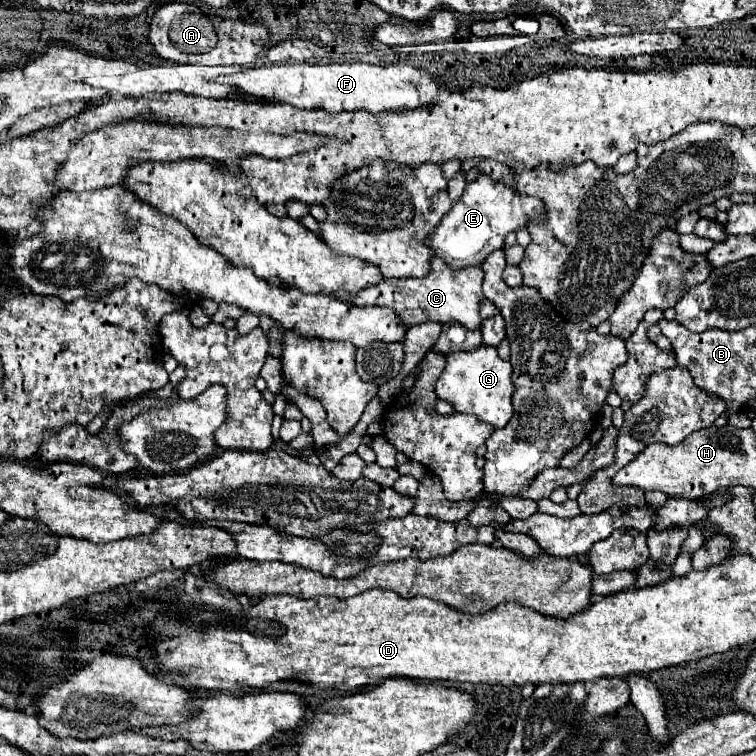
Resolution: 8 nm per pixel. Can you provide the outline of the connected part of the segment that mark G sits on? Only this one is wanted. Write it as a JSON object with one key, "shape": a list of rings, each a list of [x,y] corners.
{"shape":[[[485,344],[469,352],[459,350],[445,354],[445,358],[447,366],[443,368],[439,380],[435,382],[437,398],[449,402],[455,408],[455,412],[475,414],[481,422],[487,422],[495,428],[503,428],[513,416],[511,394],[515,388],[511,382],[511,372],[513,372],[511,364],[497,356],[497,348]]]}

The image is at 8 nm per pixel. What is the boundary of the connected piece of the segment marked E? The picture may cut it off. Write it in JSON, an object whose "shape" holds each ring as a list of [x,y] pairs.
{"shape":[[[479,174],[473,182],[469,182],[461,194],[461,198],[451,206],[451,212],[443,216],[437,230],[427,238],[427,244],[435,252],[435,256],[443,258],[447,266],[453,270],[461,270],[465,266],[481,266],[481,262],[493,252],[503,248],[503,238],[509,232],[517,232],[527,226],[529,220],[537,220],[545,216],[545,206],[539,198],[519,194],[515,188],[493,180],[485,174]]]}

